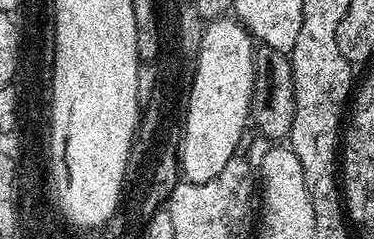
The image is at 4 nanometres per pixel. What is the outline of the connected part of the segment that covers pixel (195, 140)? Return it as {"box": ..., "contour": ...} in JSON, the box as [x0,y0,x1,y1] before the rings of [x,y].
{"box":[180,19,256,183],"contour":[[[219,19],[205,26],[198,52],[202,67],[190,101],[186,103],[181,137],[184,167],[180,173],[185,180],[204,183],[208,179],[216,179],[216,175],[220,175],[220,171],[239,152],[242,132],[246,125],[248,129],[252,117],[256,80],[254,48],[254,38],[237,19]]]}

